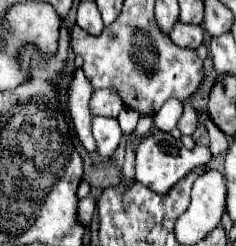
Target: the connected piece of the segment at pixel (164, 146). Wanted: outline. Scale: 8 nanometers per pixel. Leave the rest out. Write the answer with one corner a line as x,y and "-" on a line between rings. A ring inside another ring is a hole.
163,134
163,140
157,136
145,136
137,150
137,162
135,162
135,180
145,184
149,190
157,194
165,194
169,188
173,188
181,178
185,178
193,168
207,166
212,154
205,146
197,146
195,150
187,150
181,140
175,140
171,134

